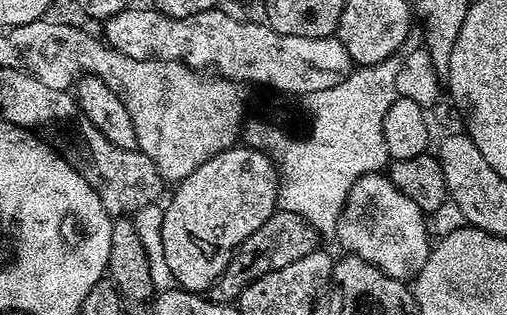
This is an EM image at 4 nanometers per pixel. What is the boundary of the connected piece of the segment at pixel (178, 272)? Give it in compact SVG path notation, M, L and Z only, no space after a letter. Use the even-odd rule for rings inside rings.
M234 146L215 154L215 158L207 158L199 170L191 170L187 178L176 181L177 188L168 197L169 204L164 205L163 214L163 255L167 258L167 266L171 266L174 285L187 292L208 293L209 287L219 279L227 262L231 262L233 252L267 218L278 211L277 190L279 187L279 169L264 152L252 147Z

